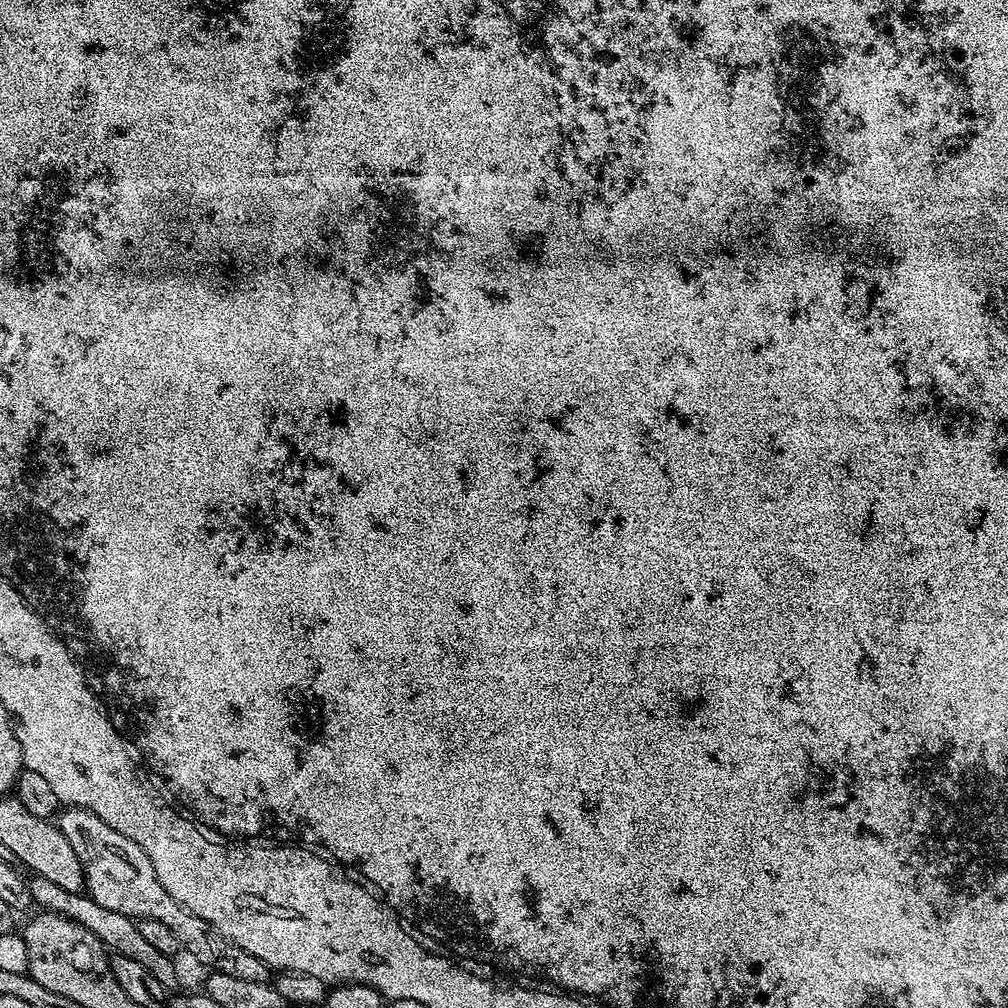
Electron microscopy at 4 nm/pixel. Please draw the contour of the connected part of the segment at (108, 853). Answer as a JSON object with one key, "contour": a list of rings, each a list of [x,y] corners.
{"contour":[[[65,807],[59,813],[58,823],[70,846],[74,846],[80,855],[87,895],[98,902],[98,906],[118,910],[118,914],[126,914],[137,922],[154,918],[154,922],[170,926],[181,949],[185,953],[188,951],[198,963],[205,964],[208,970],[248,982],[269,983],[270,969],[262,958],[254,958],[254,954],[242,950],[219,932],[210,930],[210,925],[198,918],[198,914],[186,910],[177,900],[170,898],[170,894],[166,894],[166,886],[158,882],[158,874],[154,874],[154,866],[150,858],[146,858],[146,850],[142,850],[140,844],[118,834],[118,830],[106,826],[102,818],[84,808]]]}

